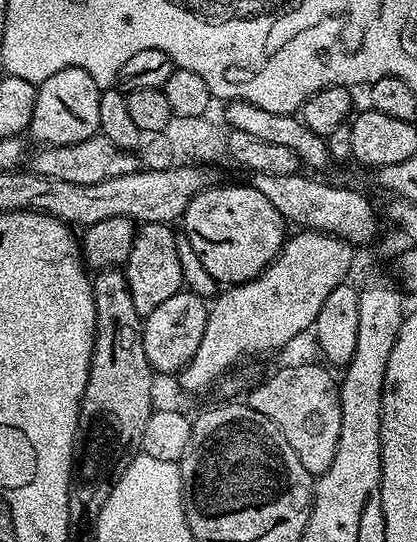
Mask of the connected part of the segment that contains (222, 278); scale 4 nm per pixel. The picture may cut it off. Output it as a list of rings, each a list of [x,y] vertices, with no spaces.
[[[252,183],[223,185],[204,189],[191,199],[183,218],[183,231],[203,267],[218,283],[228,287],[258,277],[279,256],[287,240],[287,222],[271,207],[267,195]]]

